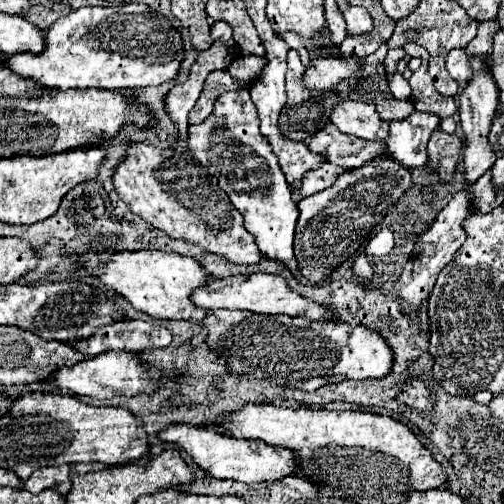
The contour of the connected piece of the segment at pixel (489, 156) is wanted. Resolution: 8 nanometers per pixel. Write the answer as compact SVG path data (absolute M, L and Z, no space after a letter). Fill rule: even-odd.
M470 61L472 69L474 69L474 77L468 81L468 87L460 93L458 97L458 111L460 111L460 123L464 129L464 181L468 185L474 185L496 161L496 155L492 151L492 145L488 143L488 133L490 133L490 125L492 119L498 111L498 87L492 79L492 73L480 63L480 61Z

